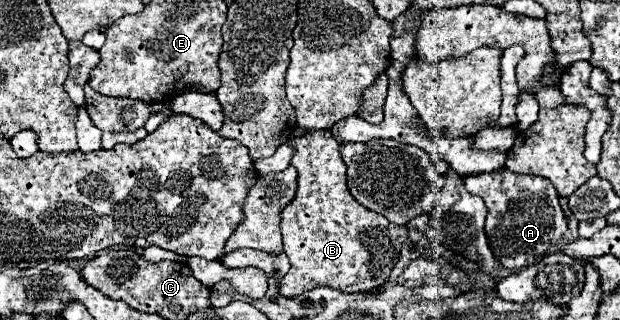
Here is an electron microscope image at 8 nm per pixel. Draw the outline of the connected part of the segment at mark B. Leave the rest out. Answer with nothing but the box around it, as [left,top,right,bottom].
[280,129,408,297]

